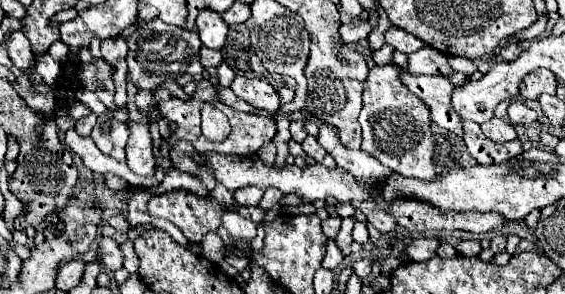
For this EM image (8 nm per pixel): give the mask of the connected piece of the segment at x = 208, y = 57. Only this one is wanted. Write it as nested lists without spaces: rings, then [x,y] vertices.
[[[205,46],[201,48],[201,64],[205,68],[217,68],[221,62],[223,62],[223,58],[221,58],[219,50],[207,50]]]

